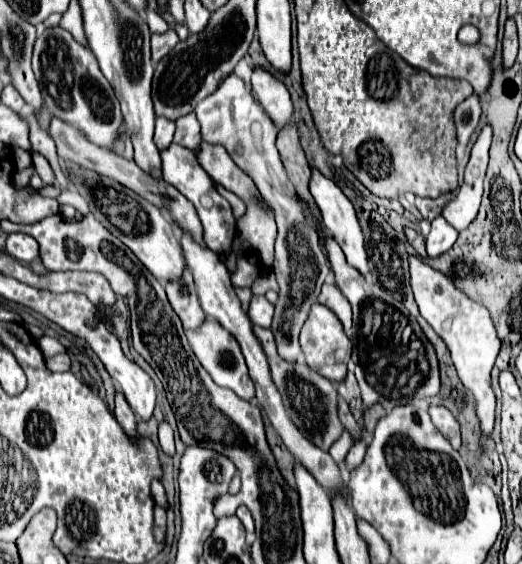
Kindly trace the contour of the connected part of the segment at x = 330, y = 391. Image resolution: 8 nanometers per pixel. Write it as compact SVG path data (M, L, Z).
M253 325L253 333L255 337L259 337L259 343L263 345L263 351L269 359L269 369L271 369L271 379L275 383L275 387L279 389L281 397L283 397L283 405L287 409L287 415L291 417L291 421L295 423L295 427L319 449L329 451L329 447L339 439L339 433L343 433L343 425L339 421L337 415L337 389L335 385L321 377L319 373L315 373L307 363L299 363L299 361L283 361L275 349L275 335L273 329L263 329L259 325Z

